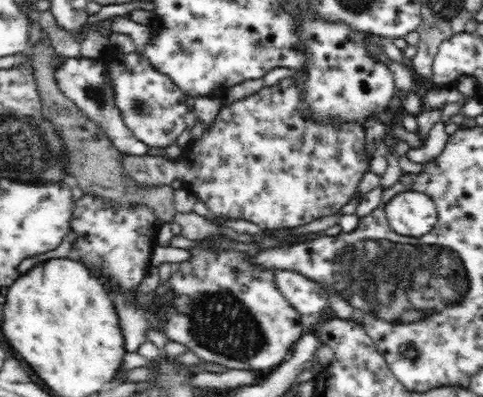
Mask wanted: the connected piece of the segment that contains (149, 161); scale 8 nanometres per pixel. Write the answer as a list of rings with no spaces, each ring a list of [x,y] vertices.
[[[292,77],[281,80],[276,87],[270,87],[270,89],[262,88],[260,93],[240,101],[240,103],[234,103],[232,107],[224,107],[222,111],[217,113],[214,123],[210,125],[209,129],[204,131],[202,139],[198,143],[194,143],[190,147],[190,151],[184,151],[184,155],[180,157],[180,161],[184,163],[168,163],[168,160],[164,160],[160,155],[150,155],[150,153],[143,156],[129,156],[128,154],[122,154],[121,167],[123,169],[124,177],[127,177],[129,181],[133,181],[138,189],[146,189],[146,187],[162,187],[162,185],[170,185],[174,179],[180,179],[182,182],[190,183],[190,191],[199,198],[199,201],[203,201],[208,206],[212,215],[218,218],[230,219],[245,219],[250,223],[255,223],[263,231],[282,230],[287,231],[292,227],[300,227],[300,225],[306,225],[306,223],[312,223],[312,221],[318,221],[318,219],[324,219],[324,217],[330,217],[330,215],[336,215],[353,199],[353,193],[359,184],[360,179],[369,171],[368,157],[366,156],[365,137],[366,131],[364,128],[358,126],[350,126],[350,124],[342,125],[335,124],[334,126],[320,126],[314,124],[312,115],[309,115],[304,104],[301,102],[301,91],[299,91],[299,85],[297,81]]]

